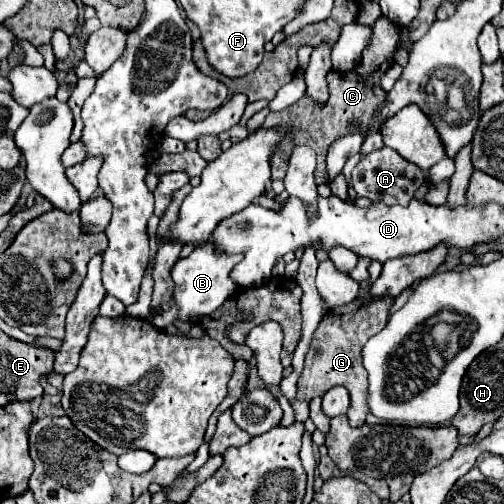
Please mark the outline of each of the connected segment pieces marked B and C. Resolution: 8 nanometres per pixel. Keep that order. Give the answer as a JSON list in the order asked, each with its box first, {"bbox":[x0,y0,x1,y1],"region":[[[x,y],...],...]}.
[{"bbox":[148,241,242,329],"region":[[[212,241],[198,245],[186,259],[180,259],[174,269],[172,269],[172,279],[174,279],[174,307],[170,311],[154,311],[148,315],[148,323],[152,323],[158,329],[164,329],[166,325],[172,325],[174,319],[180,321],[188,321],[190,317],[196,315],[210,315],[214,313],[226,299],[230,299],[238,285],[232,281],[230,271],[234,269],[234,265],[238,265],[242,261],[242,253],[236,255],[228,255],[218,251]]]},{"bbox":[260,17,398,185],"region":[[[380,17],[372,25],[372,37],[370,37],[368,47],[362,53],[360,65],[356,69],[348,71],[348,73],[338,73],[338,71],[328,73],[330,99],[324,105],[314,105],[308,97],[302,97],[300,101],[296,101],[294,105],[286,107],[284,111],[270,113],[266,117],[266,121],[262,123],[260,129],[280,129],[280,127],[284,127],[288,131],[286,137],[280,141],[280,145],[274,149],[274,153],[270,157],[272,179],[284,179],[284,173],[288,169],[288,157],[290,157],[290,153],[292,153],[292,149],[296,145],[308,145],[318,155],[316,183],[318,185],[324,183],[324,179],[326,179],[326,175],[324,175],[326,147],[330,147],[332,141],[344,137],[346,133],[366,129],[372,123],[372,119],[374,119],[374,109],[384,103],[386,93],[382,91],[382,87],[378,83],[380,83],[382,73],[394,63],[396,43],[398,43],[398,27],[392,21],[388,21],[386,17]]]}]

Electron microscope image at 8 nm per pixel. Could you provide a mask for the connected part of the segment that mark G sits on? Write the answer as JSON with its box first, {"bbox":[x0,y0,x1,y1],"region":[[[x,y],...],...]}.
{"bbox":[292,283,394,427],"region":[[[362,283],[362,297],[358,301],[352,301],[350,305],[344,305],[342,309],[330,309],[318,329],[312,335],[310,349],[304,357],[304,369],[298,377],[298,399],[292,403],[294,419],[304,423],[308,419],[308,403],[314,397],[322,397],[328,389],[342,385],[350,394],[350,407],[346,413],[352,427],[364,425],[368,415],[366,409],[366,369],[362,365],[362,347],[364,343],[382,331],[382,327],[388,321],[388,309],[394,303],[390,297],[386,299],[370,299],[368,297],[370,285]]]}

